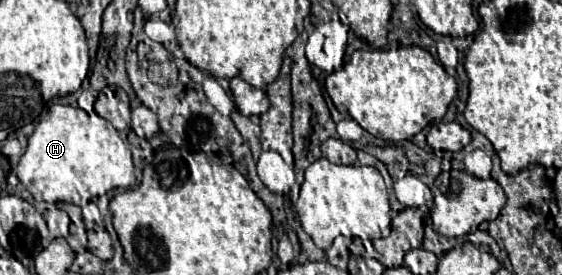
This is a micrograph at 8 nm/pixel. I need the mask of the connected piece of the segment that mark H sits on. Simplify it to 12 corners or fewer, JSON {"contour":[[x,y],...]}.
{"contour":[[51,105],[17,177],[79,207],[135,185],[131,149],[97,113]]}

